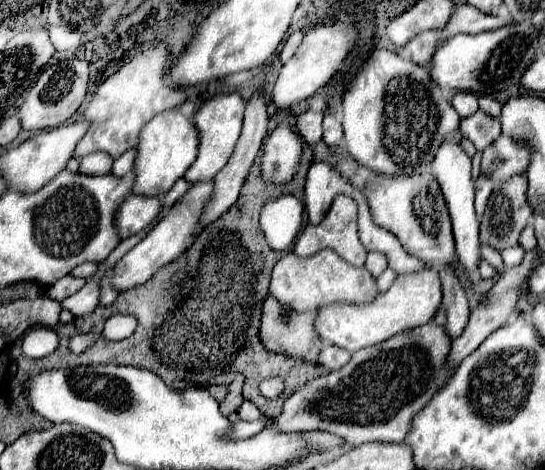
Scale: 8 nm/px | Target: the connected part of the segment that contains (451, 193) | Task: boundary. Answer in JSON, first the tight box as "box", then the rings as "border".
{"box":[431,141,479,275],"border":[[[445,141],[439,147],[439,151],[431,163],[431,175],[437,179],[441,193],[445,195],[447,211],[449,211],[449,217],[453,223],[457,257],[459,257],[461,265],[473,275],[477,271],[477,263],[479,263],[479,221],[477,221],[475,209],[473,209],[475,189],[473,189],[473,181],[471,181],[471,159],[465,155],[465,151],[461,149],[459,143]]]}

